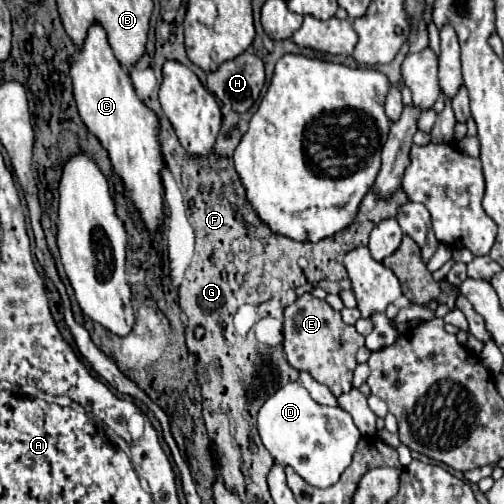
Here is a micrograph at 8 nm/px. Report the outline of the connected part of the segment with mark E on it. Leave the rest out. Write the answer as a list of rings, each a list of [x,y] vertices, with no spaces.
[[[302,294],[294,304],[284,310],[284,354],[296,370],[306,370],[314,380],[326,384],[334,396],[350,392],[352,372],[356,368],[356,352],[364,344],[364,336],[356,332],[354,326],[342,322],[340,312],[332,310],[326,300],[318,300],[312,294]]]

